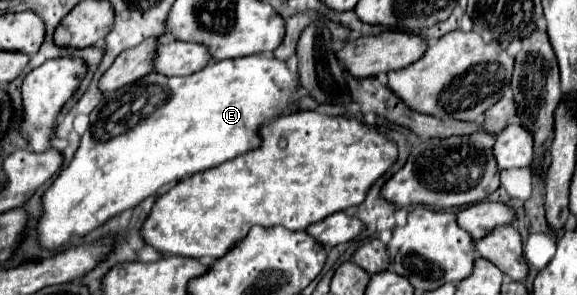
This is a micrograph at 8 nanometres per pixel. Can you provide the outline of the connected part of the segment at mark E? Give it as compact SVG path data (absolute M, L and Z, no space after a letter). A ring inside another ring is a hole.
M250 55L212 61L202 71L186 77L162 77L158 73L148 73L142 79L104 95L98 107L90 113L90 127L82 135L74 159L58 173L40 199L42 217L36 223L38 247L56 251L68 245L74 237L88 235L122 211L134 209L146 197L162 191L164 187L258 147L260 125L272 121L278 107L286 107L290 103L290 93L296 87L298 75L290 73L284 61L276 57Z

